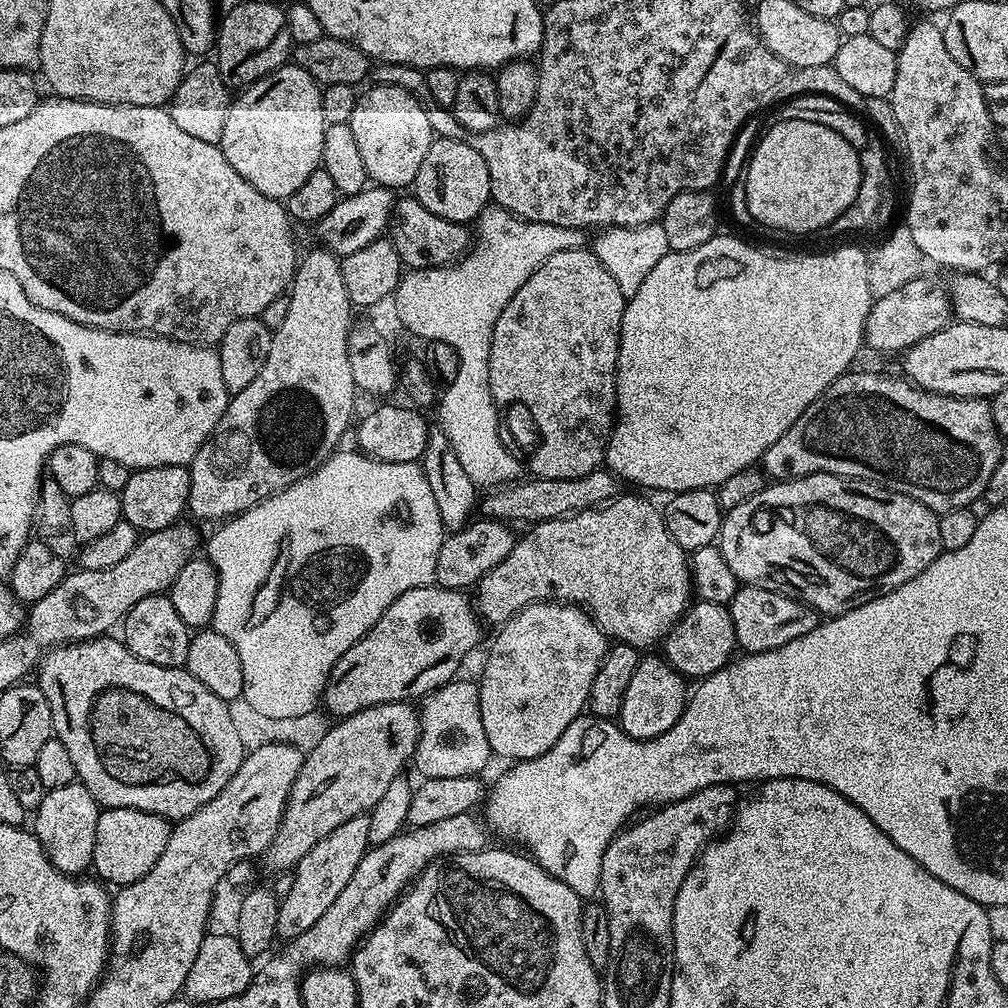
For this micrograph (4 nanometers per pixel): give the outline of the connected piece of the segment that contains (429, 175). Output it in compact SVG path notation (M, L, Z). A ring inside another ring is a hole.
M454 138L433 139L430 150L426 150L426 158L422 158L422 166L418 166L414 198L430 210L430 214L438 214L438 218L446 218L455 224L471 225L485 208L489 207L492 191L490 190L490 170L486 170L486 158L478 154L478 150L468 140Z

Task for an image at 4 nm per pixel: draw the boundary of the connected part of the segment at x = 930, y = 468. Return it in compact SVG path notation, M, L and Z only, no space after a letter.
M849 370L836 379L817 400L810 402L798 422L766 450L762 461L765 477L779 482L797 480L811 472L829 472L887 488L889 492L906 494L937 514L966 508L974 499L983 496L990 473L1002 458L1002 437L994 426L992 405L987 399L940 396L917 388L899 375L879 376L876 372L856 371Z

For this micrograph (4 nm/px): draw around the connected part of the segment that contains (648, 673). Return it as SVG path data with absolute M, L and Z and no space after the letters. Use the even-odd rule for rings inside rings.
M641 655L638 670L630 677L630 686L626 686L626 698L622 698L618 723L620 729L635 740L653 740L666 734L666 730L678 722L690 695L689 685L684 685L687 684L685 677L671 668L667 660L656 656Z

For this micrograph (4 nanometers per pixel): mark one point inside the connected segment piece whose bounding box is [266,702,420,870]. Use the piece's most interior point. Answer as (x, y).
(343, 775)

